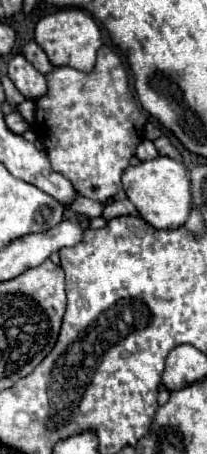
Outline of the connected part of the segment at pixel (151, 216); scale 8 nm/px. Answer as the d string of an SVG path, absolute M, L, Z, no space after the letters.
M159 155L137 165L129 165L121 177L127 199L137 207L139 215L155 229L179 229L191 213L191 193L189 193L189 175L183 163Z

